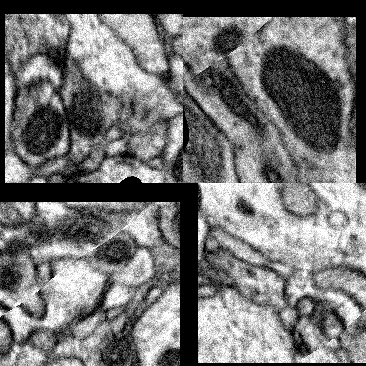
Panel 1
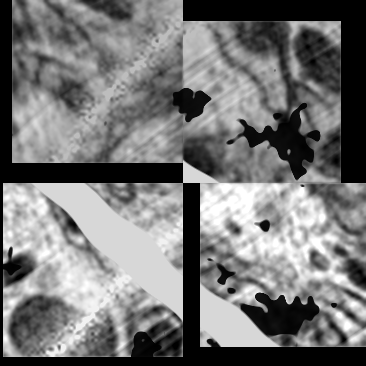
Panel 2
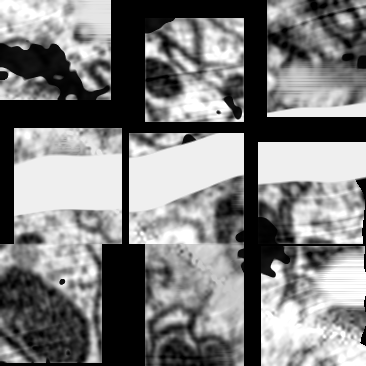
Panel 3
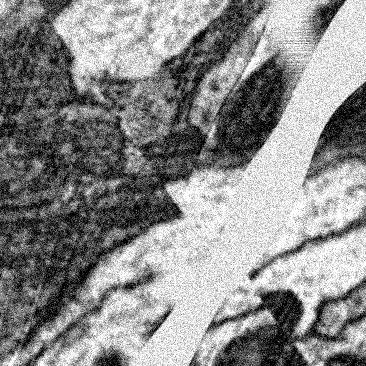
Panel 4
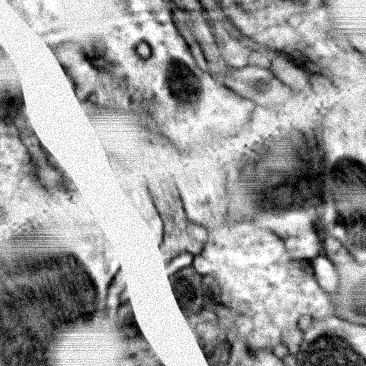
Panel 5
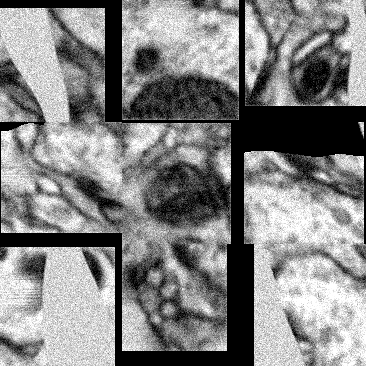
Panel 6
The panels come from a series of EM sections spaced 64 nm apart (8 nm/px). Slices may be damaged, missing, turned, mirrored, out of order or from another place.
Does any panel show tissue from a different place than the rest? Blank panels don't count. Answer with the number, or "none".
4

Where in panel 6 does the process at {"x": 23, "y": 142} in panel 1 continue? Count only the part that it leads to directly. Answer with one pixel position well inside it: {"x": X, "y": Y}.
{"x": 319, "y": 76}

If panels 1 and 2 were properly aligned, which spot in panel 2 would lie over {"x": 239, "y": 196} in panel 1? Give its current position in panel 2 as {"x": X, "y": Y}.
{"x": 226, "y": 217}

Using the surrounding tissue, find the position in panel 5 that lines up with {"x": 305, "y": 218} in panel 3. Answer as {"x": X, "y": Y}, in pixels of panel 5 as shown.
{"x": 332, "y": 132}

